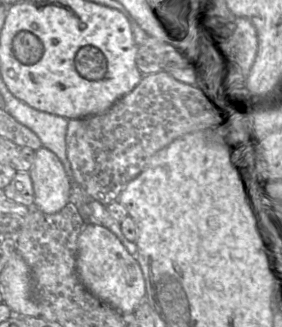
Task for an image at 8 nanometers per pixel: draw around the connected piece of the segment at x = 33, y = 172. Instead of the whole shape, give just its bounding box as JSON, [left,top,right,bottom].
[29,147,71,214]

